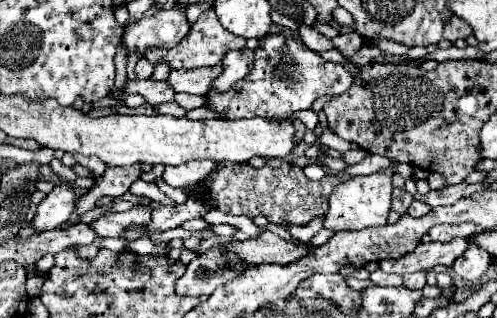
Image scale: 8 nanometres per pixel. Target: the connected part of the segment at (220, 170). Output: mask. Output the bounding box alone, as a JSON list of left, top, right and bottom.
[201,158,339,226]

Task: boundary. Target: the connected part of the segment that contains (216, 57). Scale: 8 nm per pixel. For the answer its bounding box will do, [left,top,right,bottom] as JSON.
[145,10,245,68]

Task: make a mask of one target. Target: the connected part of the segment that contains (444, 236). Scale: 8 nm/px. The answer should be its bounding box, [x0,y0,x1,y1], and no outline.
[429,224,477,242]

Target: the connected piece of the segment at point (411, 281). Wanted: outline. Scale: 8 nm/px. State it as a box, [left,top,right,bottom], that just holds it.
[403,272,425,290]

